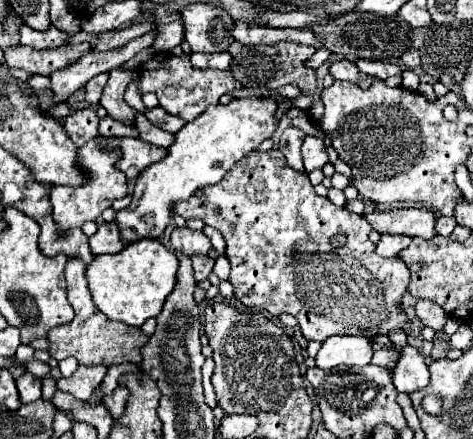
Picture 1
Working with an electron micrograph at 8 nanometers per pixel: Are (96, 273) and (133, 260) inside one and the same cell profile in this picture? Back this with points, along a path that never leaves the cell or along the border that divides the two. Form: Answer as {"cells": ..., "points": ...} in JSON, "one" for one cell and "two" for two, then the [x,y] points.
{"cells":"one","points":[[114,273]]}

